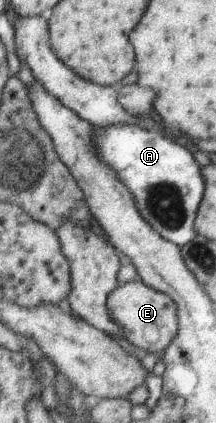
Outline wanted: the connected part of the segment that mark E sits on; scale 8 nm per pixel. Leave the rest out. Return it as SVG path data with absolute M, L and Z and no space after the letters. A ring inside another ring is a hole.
M141 278L121 284L108 298L108 308L114 319L125 327L126 338L136 347L147 352L167 351L168 346L175 340L179 332L180 320L178 319L176 302L171 295L151 288Z

